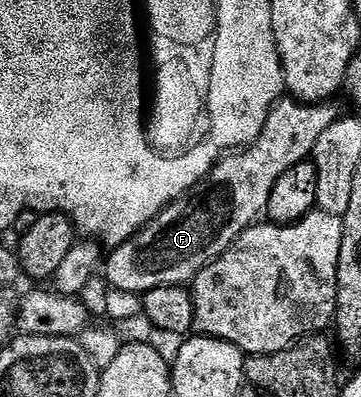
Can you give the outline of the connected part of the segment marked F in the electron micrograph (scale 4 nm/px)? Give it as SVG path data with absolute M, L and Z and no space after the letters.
M290 96L276 102L256 142L252 142L242 152L231 152L220 158L199 185L181 195L177 201L169 203L152 222L138 230L128 242L114 247L106 255L107 286L112 290L124 290L142 296L153 288L194 283L195 277L210 262L222 256L247 231L247 227L258 219L255 218L258 214L262 215L266 211L273 184L277 184L277 180L281 180L281 176L285 176L289 168L293 168L299 162L308 161L314 155L315 146L321 140L321 132L325 132L329 124L341 117L341 110L331 105L335 104L330 101L304 104Z

